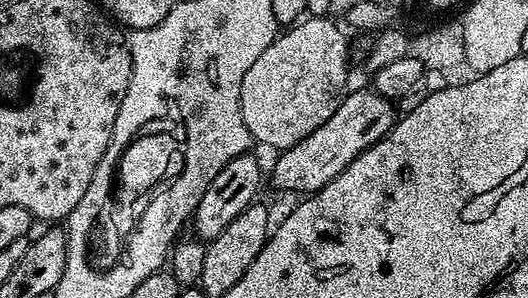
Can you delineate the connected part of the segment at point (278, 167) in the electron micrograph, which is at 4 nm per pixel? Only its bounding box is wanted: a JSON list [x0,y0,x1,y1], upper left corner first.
[273,90,395,194]

